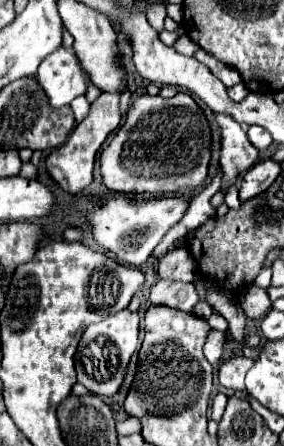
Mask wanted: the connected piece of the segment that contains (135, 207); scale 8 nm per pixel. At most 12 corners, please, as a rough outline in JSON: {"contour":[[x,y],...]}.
{"contour":[[110,198],[90,212],[94,240],[142,266],[186,212],[182,198]]}

